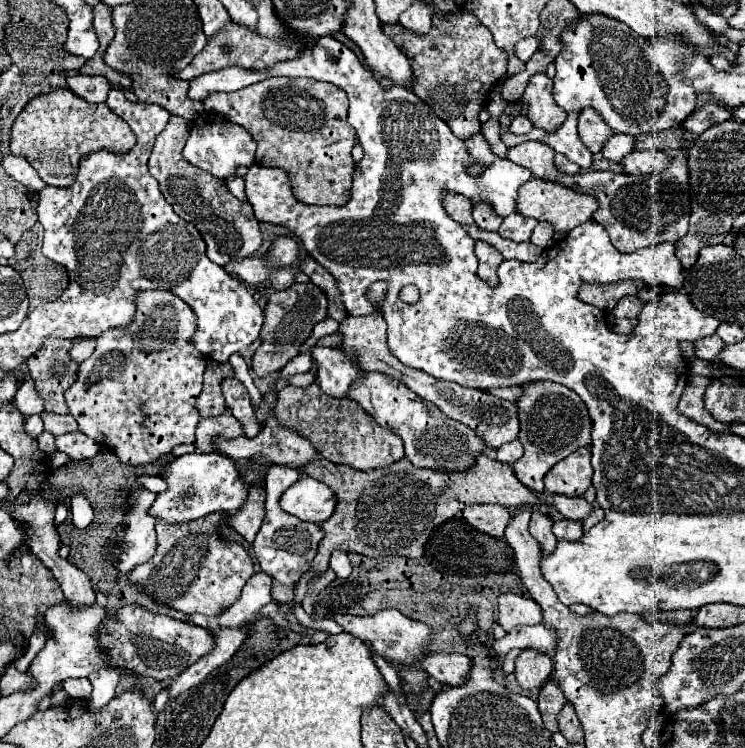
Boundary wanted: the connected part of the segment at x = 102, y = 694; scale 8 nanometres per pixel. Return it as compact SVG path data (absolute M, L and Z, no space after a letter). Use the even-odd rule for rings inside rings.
M103 668L103 670L95 670L87 678L89 678L91 686L93 686L89 706L93 706L93 710L99 710L115 696L115 686L119 682L119 674L117 674L117 670Z

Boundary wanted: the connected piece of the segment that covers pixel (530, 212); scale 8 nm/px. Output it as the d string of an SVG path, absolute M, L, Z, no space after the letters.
M531 178L529 182L521 184L517 190L517 212L527 216L527 218L535 218L539 222L549 222L555 228L555 240L561 240L563 236L567 236L575 226L585 224L587 220L591 220L591 214L595 212L595 198L591 196L583 196L583 194L575 194L575 190L567 190L565 186L559 186L555 182L541 182L539 178Z

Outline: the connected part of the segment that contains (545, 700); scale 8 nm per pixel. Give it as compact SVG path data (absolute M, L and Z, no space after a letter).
M547 682L537 698L537 704L539 704L539 712L541 712L541 718L543 718L543 724L549 732L557 732L559 730L559 712L561 708L565 706L565 698L563 698L563 692L557 690L557 686L553 682Z

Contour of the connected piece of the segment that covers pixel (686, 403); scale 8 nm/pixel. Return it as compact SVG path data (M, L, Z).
M691 376L685 390L683 390L683 396L679 400L679 410L687 416L687 418L693 418L695 422L707 426L709 430L729 430L727 424L719 424L717 420L713 420L713 416L703 408L703 392L705 388L709 386L709 378L705 376Z

